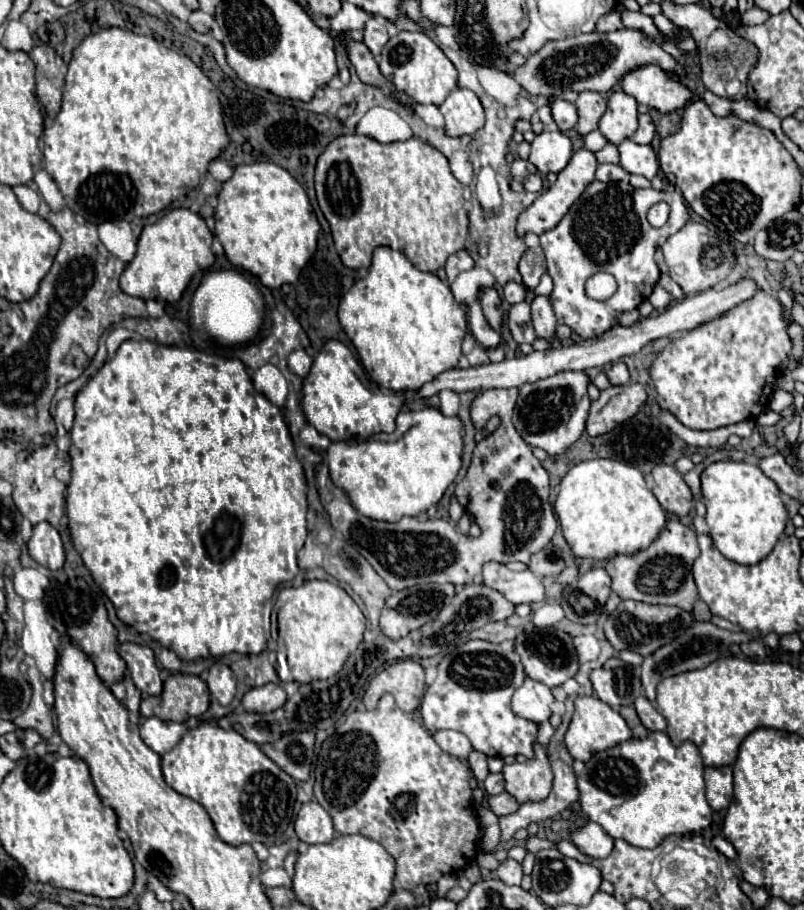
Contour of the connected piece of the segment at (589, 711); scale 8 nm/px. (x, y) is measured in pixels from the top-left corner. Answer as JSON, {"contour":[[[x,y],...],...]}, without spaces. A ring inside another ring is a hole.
{"contour":[[[578,697],[574,701],[576,709],[574,709],[574,715],[572,715],[572,721],[570,721],[570,727],[566,731],[566,747],[570,751],[570,755],[578,761],[588,761],[592,755],[596,755],[598,751],[604,751],[604,749],[610,749],[622,741],[628,741],[632,737],[632,731],[630,727],[626,725],[624,717],[614,711],[610,705],[606,705],[604,701],[600,701],[598,697]]]}

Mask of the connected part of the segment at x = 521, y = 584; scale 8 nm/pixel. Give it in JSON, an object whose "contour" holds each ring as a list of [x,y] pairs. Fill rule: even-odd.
{"contour":[[[486,563],[482,577],[486,587],[500,591],[514,605],[544,601],[542,579],[532,571],[512,571],[500,563]]]}

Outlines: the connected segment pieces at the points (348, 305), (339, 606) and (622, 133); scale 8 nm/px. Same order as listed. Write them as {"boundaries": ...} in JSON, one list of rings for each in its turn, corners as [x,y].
{"boundaries":[[[[378,247],[372,255],[368,275],[358,279],[338,305],[338,319],[344,333],[354,343],[358,357],[368,375],[384,389],[414,391],[432,381],[440,373],[454,369],[462,357],[462,341],[466,335],[466,311],[456,303],[450,287],[434,273],[416,269],[402,251]]],[[[306,581],[300,587],[282,589],[276,605],[276,669],[283,682],[312,683],[334,677],[362,641],[364,615],[354,599],[340,585],[328,581]]],[[[614,89],[608,97],[608,109],[598,123],[598,131],[606,137],[608,143],[620,145],[626,137],[632,137],[638,127],[638,103],[634,97],[626,95],[620,89]]]]}

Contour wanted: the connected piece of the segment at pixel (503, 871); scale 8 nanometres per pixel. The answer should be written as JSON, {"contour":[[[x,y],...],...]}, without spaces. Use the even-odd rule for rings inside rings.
{"contour":[[[506,859],[506,861],[500,863],[500,867],[496,869],[496,875],[498,875],[506,885],[520,885],[520,881],[522,881],[522,865],[516,863],[514,859]]]}

